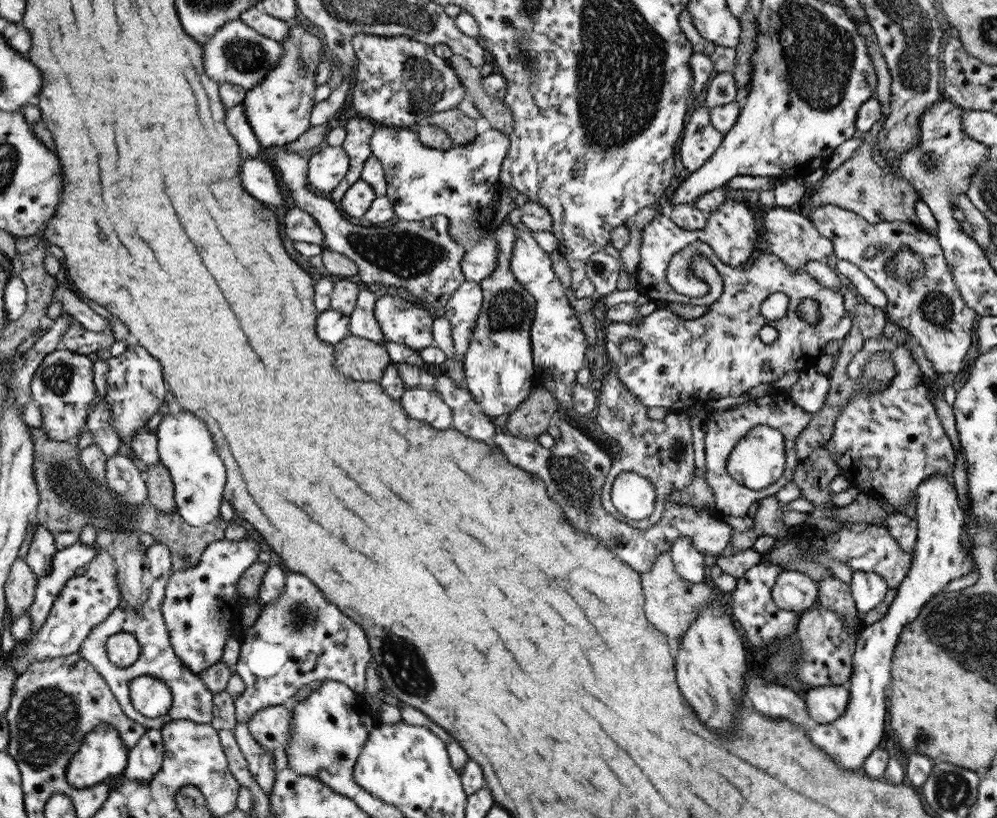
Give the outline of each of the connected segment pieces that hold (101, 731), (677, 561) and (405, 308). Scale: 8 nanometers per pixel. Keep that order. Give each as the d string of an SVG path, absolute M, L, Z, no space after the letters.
M104 723L93 731L88 732L86 740L79 746L79 752L72 757L67 768L67 783L74 788L90 788L95 784L106 782L113 777L122 776L127 768L129 749L122 742L119 732L108 723Z
M687 536L676 539L673 547L669 550L675 571L688 582L704 582L704 577L708 575L705 566L704 555L693 547L691 540Z
M383 295L375 302L375 317L385 338L421 351L433 341L434 312L420 303Z

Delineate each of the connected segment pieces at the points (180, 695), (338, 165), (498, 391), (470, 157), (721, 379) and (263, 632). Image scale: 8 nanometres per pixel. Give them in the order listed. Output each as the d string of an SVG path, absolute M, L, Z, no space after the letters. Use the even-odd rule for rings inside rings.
M154 543L146 550L148 572L152 578L152 585L149 586L147 599L137 608L126 608L122 602L114 610L107 614L107 617L100 621L91 633L81 642L79 653L88 662L91 662L95 669L106 679L107 685L115 694L120 707L128 718L135 719L136 722L147 728L161 730L161 728L172 720L189 720L197 723L210 723L214 716L214 696L208 687L203 683L203 679L193 673L187 665L175 653L171 645L170 631L167 629L166 619L163 617L163 601L166 600L167 582L174 572L174 562L172 559L171 549L163 544ZM130 633L136 637L141 646L138 660L132 666L122 669L114 666L109 661L107 655L106 643L108 638L113 634ZM142 675L150 675L154 678L163 680L170 688L172 693L172 704L167 716L158 718L148 718L140 714L133 708L129 686L131 680Z
M324 145L308 159L307 184L319 194L334 192L350 170L350 158L342 145Z
M515 215L506 218L502 222L502 226L493 230L499 248L497 250L496 268L493 268L494 272L492 274L489 274L479 282L483 292L483 303L476 326L472 331L468 350L461 357L465 372L465 389L482 407L484 414L498 422L507 417L511 412L514 412L527 399L530 389L533 387L533 376L536 373L532 356L531 336L529 335L535 315L535 300L518 283L514 275L512 275L512 271L510 271L510 256L512 256L514 240L518 238L520 232L518 228L514 228L513 221L519 221Z
M375 125L375 131L369 139L372 155L383 166L387 182L387 197L393 204L395 220L420 221L436 215L446 216L451 220L452 237L455 237L461 244L468 244L468 248L483 238L487 230L491 230L489 226L486 226L489 214L483 212L491 207L497 188L504 188L500 180L500 171L505 154L509 151L509 145L509 135L498 129L489 129L483 134L477 134L477 137L467 145L452 146L445 151L424 146L417 132L409 128Z
M696 241L673 255L676 262L680 256L694 256L690 268L696 277L708 284L708 294L698 299L684 299L684 303L686 301L686 304L709 306L706 313L695 319L684 319L672 313L670 309L656 309L652 314L642 318L639 327L625 322L609 322L605 328L609 362L614 364L617 377L625 387L647 407L662 407L669 409L670 412L688 412L699 403L707 403L726 396L742 396L754 386L777 382L790 370L802 372L813 367L817 359L824 354L823 350L827 342L830 340L842 342L844 336L850 332L852 321L844 307L842 293L822 286L806 271L795 273L775 254L763 252L750 266L737 269L723 263L707 244ZM777 292L783 292L791 298L789 310L780 320L768 322L760 314L760 305L770 294ZM804 298L810 298L818 303L820 318L815 325L802 321L796 313L796 308ZM764 326L773 326L778 331L779 335L775 343L765 344L758 337L758 332ZM626 338L635 338L642 342L640 353L627 358L622 355L620 342Z
M298 571L287 573L284 592L274 602L262 605L256 623L242 636L241 651L234 666L234 673L242 678L246 688L235 700L237 722L247 723L251 717L267 707L286 705L300 688L314 680L347 683L357 693L366 690L367 668L373 660L366 631L351 616L332 603L320 587L314 586L306 576L298 574Z

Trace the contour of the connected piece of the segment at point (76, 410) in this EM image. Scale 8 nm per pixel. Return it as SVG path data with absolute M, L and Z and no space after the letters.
M58 348L46 355L31 382L31 399L42 411L42 430L54 442L75 441L88 421L88 406L97 395L92 382L92 360L75 351Z

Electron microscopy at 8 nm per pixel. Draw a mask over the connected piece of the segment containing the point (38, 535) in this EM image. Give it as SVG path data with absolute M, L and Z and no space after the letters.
M36 524L26 560L37 578L52 572L54 555L57 550L55 533L49 531L45 526Z

